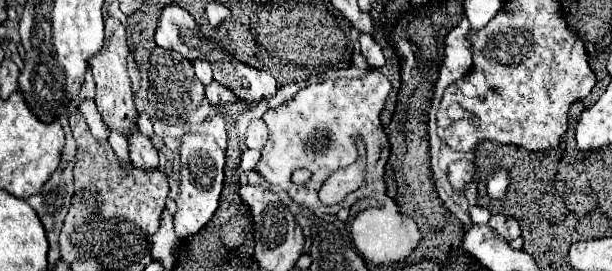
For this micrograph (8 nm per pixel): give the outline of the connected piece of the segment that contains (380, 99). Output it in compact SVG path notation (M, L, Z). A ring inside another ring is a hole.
M371 69L365 77L359 79L335 79L335 81L327 79L301 89L287 107L281 105L269 109L263 115L263 121L269 127L269 141L261 151L261 159L255 171L273 187L287 191L297 205L311 209L315 217L325 213L337 215L337 211L341 211L343 207L351 207L361 197L373 197L377 201L393 205L393 201L385 195L385 183L383 183L383 171L389 159L389 143L379 119L379 113L385 105L389 91L391 91L391 81L379 69ZM357 143L365 145L365 159L367 159L365 185L349 193L341 203L325 207L319 201L317 193L331 173L351 165L359 157ZM295 169L309 169L313 173L311 181L307 185L293 185L291 173Z

